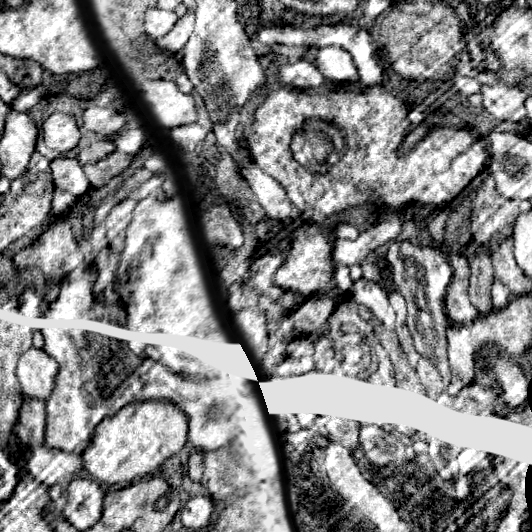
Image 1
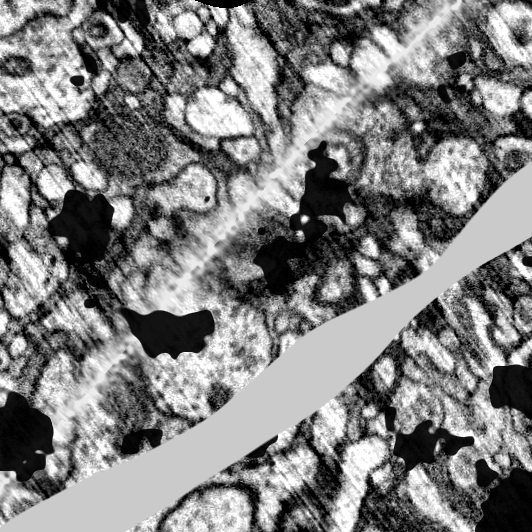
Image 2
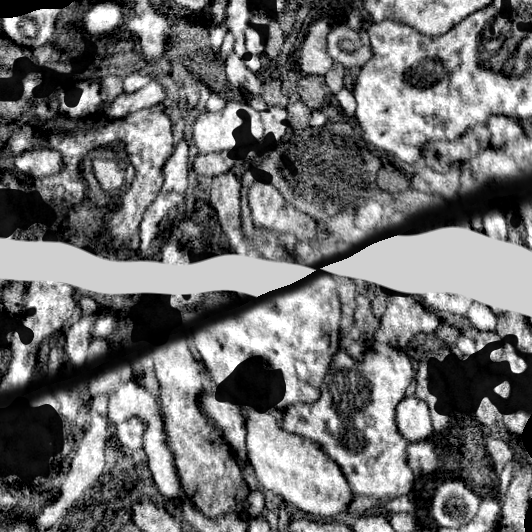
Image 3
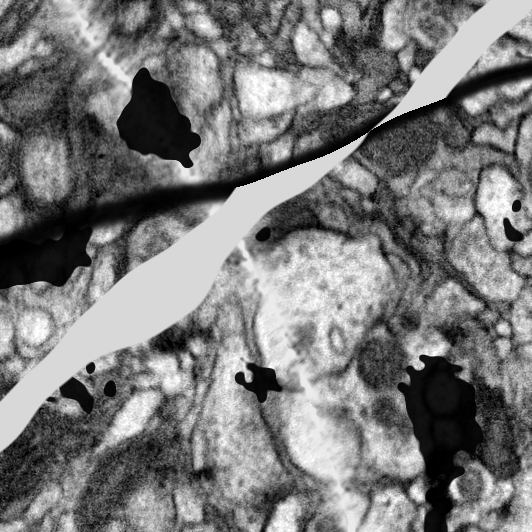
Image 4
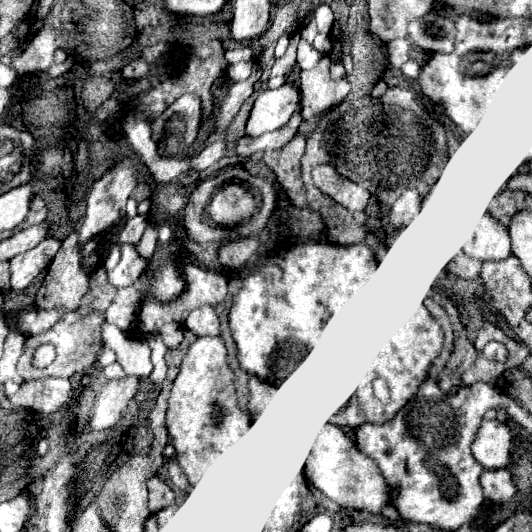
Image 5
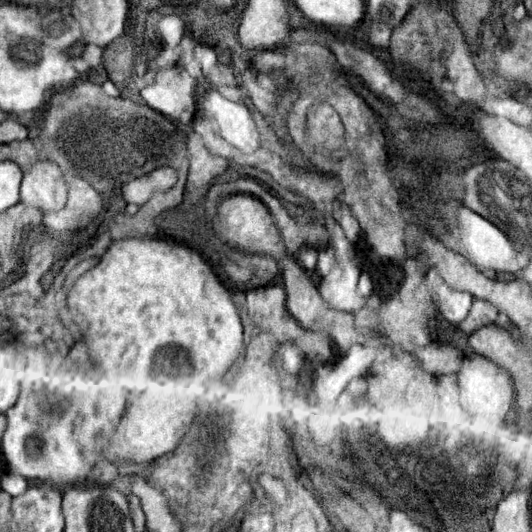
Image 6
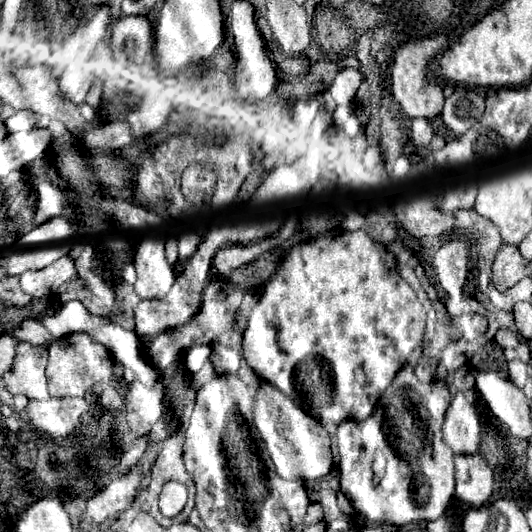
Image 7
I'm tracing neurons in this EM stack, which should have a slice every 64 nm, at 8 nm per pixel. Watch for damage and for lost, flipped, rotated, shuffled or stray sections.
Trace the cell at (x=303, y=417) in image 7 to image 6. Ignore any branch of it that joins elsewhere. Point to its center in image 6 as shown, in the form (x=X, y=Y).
(x=152, y=426)

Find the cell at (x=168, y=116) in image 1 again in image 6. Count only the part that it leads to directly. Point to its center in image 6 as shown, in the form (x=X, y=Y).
(x=230, y=119)

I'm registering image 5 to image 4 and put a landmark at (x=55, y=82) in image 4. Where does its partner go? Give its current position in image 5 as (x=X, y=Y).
(x=65, y=90)

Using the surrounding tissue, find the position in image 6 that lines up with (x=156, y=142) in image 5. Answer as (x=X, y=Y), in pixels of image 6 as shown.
(x=342, y=160)

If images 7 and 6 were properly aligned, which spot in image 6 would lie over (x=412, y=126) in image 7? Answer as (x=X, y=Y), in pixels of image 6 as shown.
(x=99, y=55)

